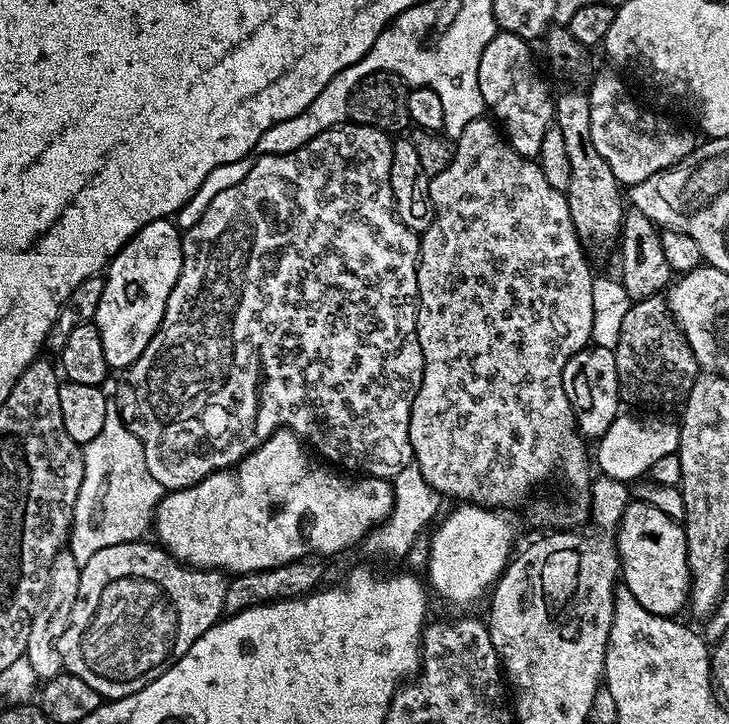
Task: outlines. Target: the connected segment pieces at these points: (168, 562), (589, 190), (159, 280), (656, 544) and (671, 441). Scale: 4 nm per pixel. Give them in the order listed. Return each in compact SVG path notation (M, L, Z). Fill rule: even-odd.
M148 542L106 546L106 550L98 550L90 562L82 565L78 598L60 639L63 671L82 678L82 682L88 683L98 690L101 698L108 700L121 700L123 696L150 686L154 678L166 674L166 670L170 670L170 666L174 666L174 662L178 662L178 658L182 658L182 654L186 654L186 650L190 650L190 646L194 646L194 642L225 615L228 589L225 573L189 568L163 547L144 543Z
M564 92L554 100L554 126L562 130L562 138L566 142L566 151L570 157L570 186L566 193L570 206L570 218L574 222L574 230L578 234L580 243L589 253L608 252L617 247L620 239L620 228L624 225L626 200L622 195L622 185L614 178L614 170L606 166L606 158L598 154L594 147L594 138L590 134L590 102L587 95L581 92Z
M171 219L150 222L111 260L104 276L104 289L102 290L102 298L96 307L96 319L94 321L97 330L100 331L102 350L106 354L109 369L131 369L142 354L142 350L146 350L146 346L152 341L158 326L162 322L166 302L178 282L183 261L182 232Z
M633 499L622 514L614 539L620 557L623 587L628 588L630 594L650 610L650 614L672 618L680 614L676 612L685 611L692 575L688 569L683 527L646 501Z
M617 415L616 420L597 441L598 450L594 452L597 469L610 478L624 483L641 479L659 458L675 454L680 446L680 425L673 419L660 416L624 416Z

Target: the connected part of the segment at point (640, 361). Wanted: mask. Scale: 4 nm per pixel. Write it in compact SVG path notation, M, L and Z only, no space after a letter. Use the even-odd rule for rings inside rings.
M663 295L635 301L622 321L614 349L620 399L628 404L672 404L683 401L694 386L698 365L686 338L670 315Z

